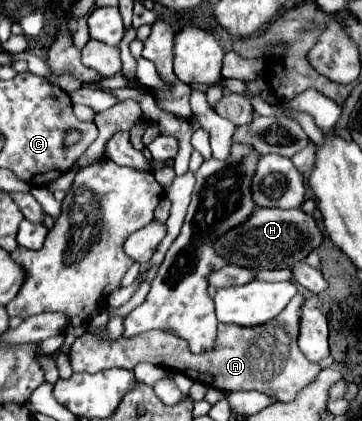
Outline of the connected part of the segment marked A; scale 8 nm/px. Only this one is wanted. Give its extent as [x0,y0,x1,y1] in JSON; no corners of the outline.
[71,294,319,402]

